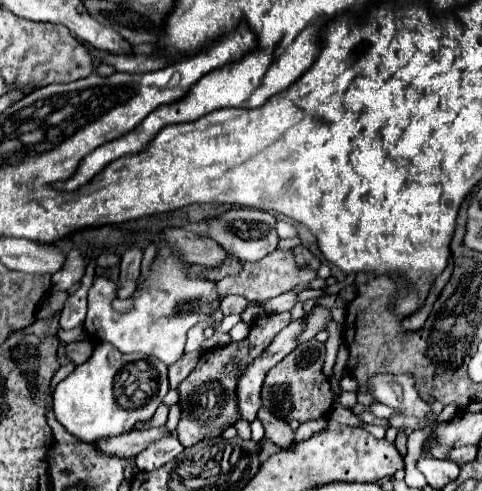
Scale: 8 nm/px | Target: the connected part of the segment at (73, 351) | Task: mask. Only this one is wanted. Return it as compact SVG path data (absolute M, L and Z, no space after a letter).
M82 340L82 342L72 342L66 346L66 354L70 356L70 360L74 364L82 364L86 362L94 352L94 344L90 340Z

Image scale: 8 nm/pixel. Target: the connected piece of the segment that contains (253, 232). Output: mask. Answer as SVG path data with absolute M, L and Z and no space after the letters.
M232 208L226 210L222 216L206 220L208 224L208 238L218 242L228 254L240 258L242 262L256 262L262 256L276 250L278 236L276 236L276 218L264 210L250 210L250 208Z

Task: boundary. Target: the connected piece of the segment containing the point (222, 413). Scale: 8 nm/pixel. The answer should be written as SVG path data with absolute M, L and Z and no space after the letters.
M290 312L282 314L266 314L252 322L248 338L242 342L230 342L228 346L220 346L214 350L206 350L200 356L198 366L190 372L190 376L178 386L180 392L180 406L182 406L182 420L178 424L178 438L184 446L192 446L204 438L220 436L228 426L238 420L238 408L234 402L234 388L236 380L256 356L270 344L270 340L290 322Z

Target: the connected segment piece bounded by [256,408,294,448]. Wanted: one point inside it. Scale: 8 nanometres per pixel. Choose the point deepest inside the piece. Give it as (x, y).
(279, 432)

